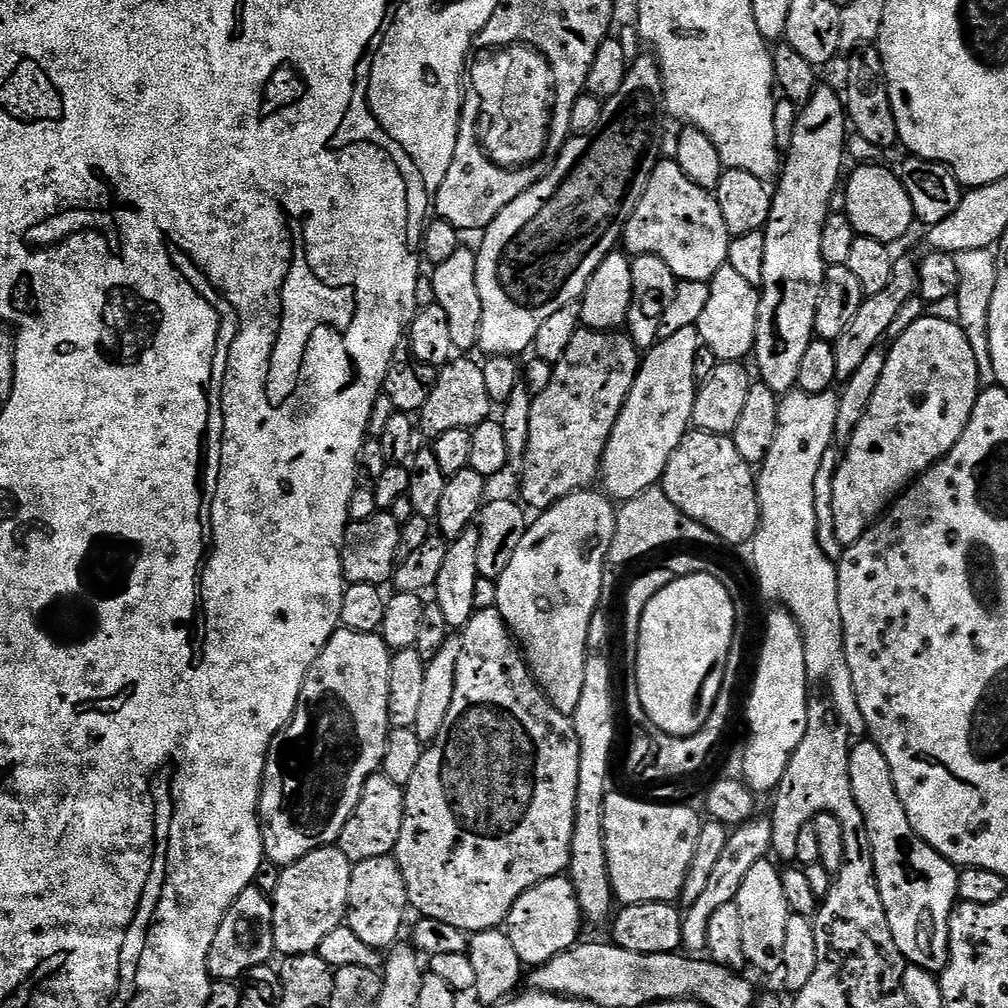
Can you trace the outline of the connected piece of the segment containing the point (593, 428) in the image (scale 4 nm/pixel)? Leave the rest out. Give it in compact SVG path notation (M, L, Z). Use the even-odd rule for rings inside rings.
M583 326L576 329L570 346L555 361L550 386L532 401L528 451L523 461L525 505L547 510L572 492L591 489L595 480L597 483L608 439L628 401L641 363L641 349L627 331L599 332Z

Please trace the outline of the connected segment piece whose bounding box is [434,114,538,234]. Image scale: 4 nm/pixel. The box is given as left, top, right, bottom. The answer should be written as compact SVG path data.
M464 114L460 117L460 137L456 143L450 170L439 181L434 192L435 215L450 222L464 234L476 231L479 233L488 228L494 222L494 218L498 218L498 214L506 210L506 206L510 206L510 202L518 199L538 179L535 167L513 170L495 164L484 150L477 117L468 115Z

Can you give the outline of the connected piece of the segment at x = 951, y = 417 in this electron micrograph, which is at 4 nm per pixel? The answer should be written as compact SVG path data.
M927 314L921 316L921 320L914 321L887 353L882 380L874 391L865 416L850 434L849 440L852 441L848 444L848 457L841 462L832 480L832 528L840 546L861 540L893 498L899 497L913 481L951 452L962 438L982 391L975 352L959 323Z

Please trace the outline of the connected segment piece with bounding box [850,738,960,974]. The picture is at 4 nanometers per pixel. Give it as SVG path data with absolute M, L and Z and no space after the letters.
M864 738L860 745L852 748L850 758L850 776L854 798L864 815L864 824L872 840L872 857L876 860L876 877L880 882L882 902L888 911L888 921L892 933L909 965L917 964L928 972L939 974L948 967L952 958L952 913L958 907L960 894L960 872L957 865L942 854L934 851L914 830L900 796L896 793L896 784L892 781L892 771L882 754L882 750L871 739Z

